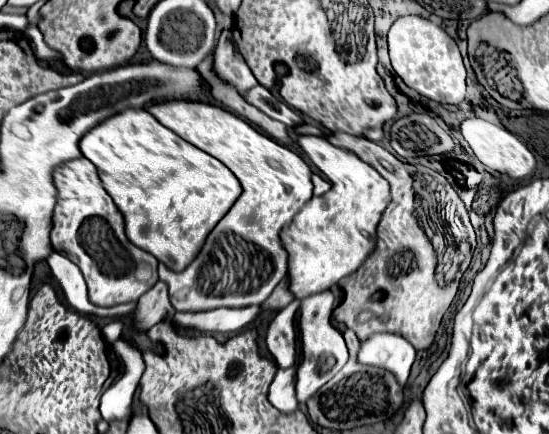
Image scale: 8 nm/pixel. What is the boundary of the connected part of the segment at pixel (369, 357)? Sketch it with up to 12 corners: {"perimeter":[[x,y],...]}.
{"perimeter":[[399,334],[365,340],[361,364],[373,364],[407,384],[415,348]]}

